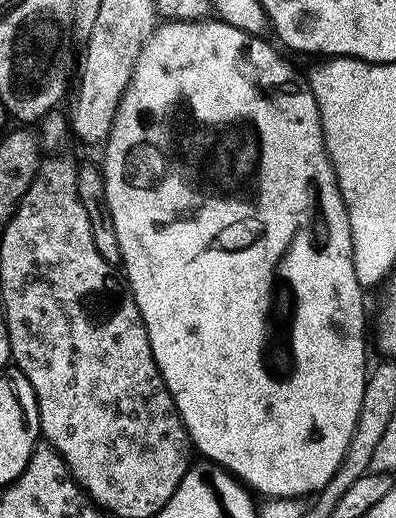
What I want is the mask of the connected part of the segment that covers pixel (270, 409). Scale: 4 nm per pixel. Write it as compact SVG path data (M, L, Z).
M206 17L195 21L165 21L158 26L145 47L141 50L141 56L133 70L133 80L121 98L121 104L117 110L117 120L113 123L113 131L109 134L104 144L105 163L105 199L111 209L111 217L115 221L115 233L119 233L119 249L121 250L121 263L125 267L125 275L129 278L128 290L133 292L135 301L139 305L139 313L145 322L147 337L151 341L151 353L155 357L155 365L175 401L175 409L185 426L185 432L189 435L189 442L195 448L202 460L210 463L218 463L219 466L236 475L250 492L270 499L312 496L321 492L331 481L331 477L339 469L343 461L344 451L351 441L352 431L356 427L356 419L359 417L360 402L363 401L364 387L367 378L365 369L365 295L359 277L355 277L355 265L353 264L353 246L351 245L351 225L349 214L345 208L345 202L341 196L341 190L337 184L337 174L333 168L333 162L329 159L329 152L325 150L325 134L321 128L321 114L319 105L315 101L313 91L309 88L308 78L300 75L275 48L269 43L264 43L264 38L249 35L243 29L233 28L222 22L217 17Z

